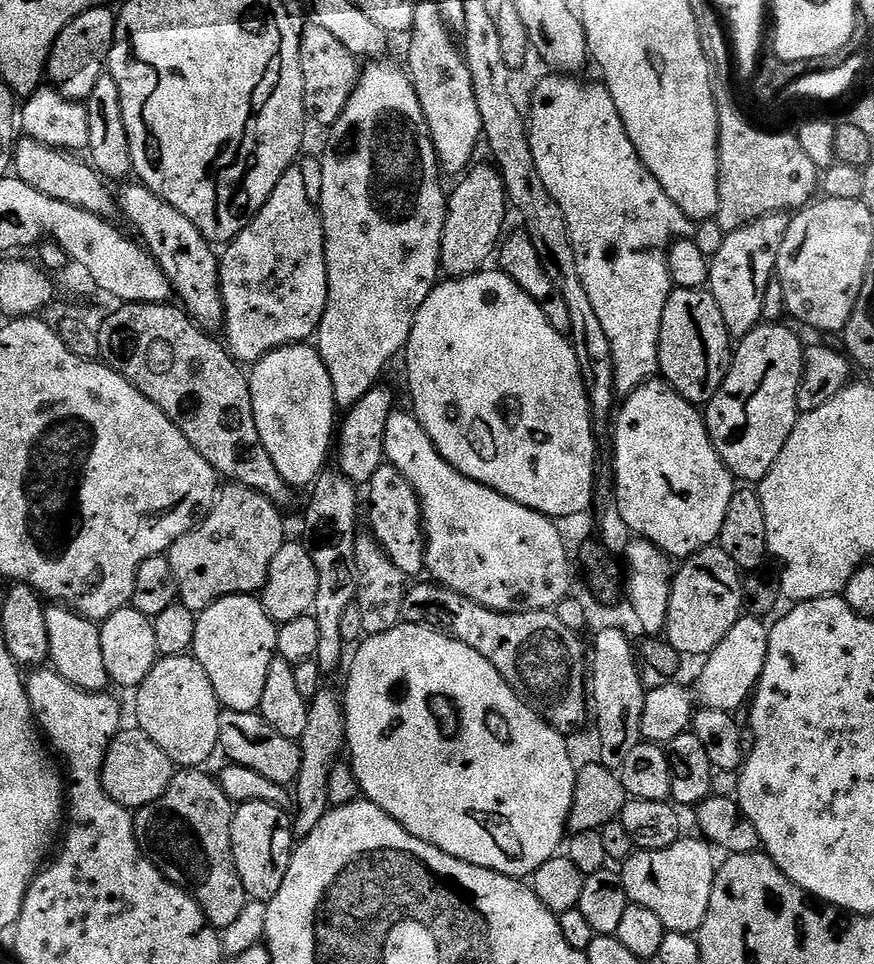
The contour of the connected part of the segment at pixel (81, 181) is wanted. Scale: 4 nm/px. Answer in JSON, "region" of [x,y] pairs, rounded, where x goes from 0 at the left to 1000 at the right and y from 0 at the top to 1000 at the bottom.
{"region":[[[27,139],[14,155],[13,177],[17,186],[30,189],[30,193],[39,193],[39,197],[43,197],[43,201],[53,201],[53,205],[66,205],[66,210],[89,214],[118,228],[128,228],[135,220],[134,204],[122,195],[125,192],[120,184],[104,169],[93,166],[77,157],[58,154]]]}

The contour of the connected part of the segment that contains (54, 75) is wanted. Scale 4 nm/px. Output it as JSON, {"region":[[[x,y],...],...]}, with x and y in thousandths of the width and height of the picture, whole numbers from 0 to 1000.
{"region":[[[127,7],[98,10],[66,39],[59,49],[59,55],[55,61],[54,82],[58,90],[78,104],[100,105],[103,93],[112,86],[112,81],[120,78],[124,57],[130,44],[133,34],[134,13]]]}

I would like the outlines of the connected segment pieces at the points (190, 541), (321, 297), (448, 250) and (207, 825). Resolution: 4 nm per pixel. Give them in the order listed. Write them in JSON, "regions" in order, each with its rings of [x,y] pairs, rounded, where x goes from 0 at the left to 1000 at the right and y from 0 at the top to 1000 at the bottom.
{"regions":[[[[276,502],[256,505],[224,547],[208,554],[190,574],[204,604],[205,626],[225,637],[260,618],[287,618],[301,612],[309,583],[327,563],[322,528]]],[[[343,172],[330,174],[327,180],[318,185],[314,201],[304,205],[300,218],[295,218],[289,228],[261,252],[255,261],[251,267],[252,300],[256,310],[254,345],[267,373],[287,380],[315,361],[356,354],[365,345],[375,312],[371,232],[366,229],[358,204],[357,207],[352,204],[352,187]]],[[[546,169],[537,173],[522,196],[511,200],[513,221],[506,239],[503,276],[514,287],[539,286],[550,281],[558,269],[564,269],[578,244],[577,227],[584,221],[581,202],[571,177],[562,169]]],[[[206,797],[198,800],[195,815],[190,824],[181,828],[181,832],[172,832],[172,836],[157,838],[153,842],[156,871],[165,881],[169,891],[195,915],[205,917],[207,921],[214,921],[236,948],[238,957],[248,965],[255,965],[268,957],[285,935],[277,919],[277,911],[272,911],[272,902],[265,889],[267,841],[265,830],[259,828],[246,804],[237,805],[229,797]]]]}

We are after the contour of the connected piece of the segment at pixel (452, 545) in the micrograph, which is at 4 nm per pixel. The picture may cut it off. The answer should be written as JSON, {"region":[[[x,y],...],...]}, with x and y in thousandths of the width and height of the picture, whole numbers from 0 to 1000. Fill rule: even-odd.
{"region":[[[450,425],[444,430],[442,454],[439,455],[439,476],[458,489],[460,496],[465,496],[465,500],[469,500],[469,504],[474,504],[476,516],[481,518],[481,533],[485,545],[485,587],[489,596],[494,596],[491,599],[505,610],[519,612],[566,635],[625,635],[635,632],[636,628],[651,621],[653,614],[650,613],[654,610],[654,585],[650,582],[650,568],[645,565],[640,550],[636,549],[637,540],[633,536],[606,529],[602,525],[570,512],[570,508],[565,508],[561,504],[551,504],[551,500],[542,500],[542,496],[533,496],[533,492],[519,488],[519,483],[515,483],[515,479],[510,479],[510,475],[506,475],[506,471],[501,471],[497,459],[492,459],[487,446],[479,440],[470,426]]]}

